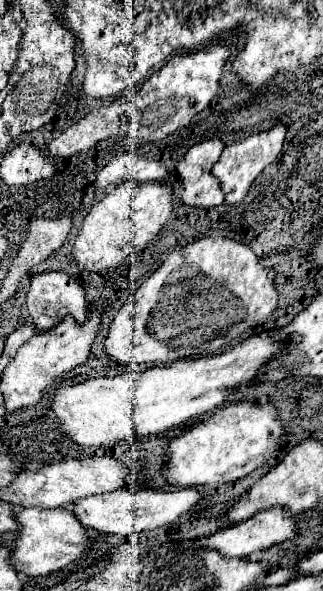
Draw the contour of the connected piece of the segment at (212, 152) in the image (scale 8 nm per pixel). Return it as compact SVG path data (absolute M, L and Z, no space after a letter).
M219 138L203 140L191 146L185 158L177 164L177 172L183 182L183 204L211 208L225 202L221 182L211 174L211 166L219 160L223 148L225 144Z

